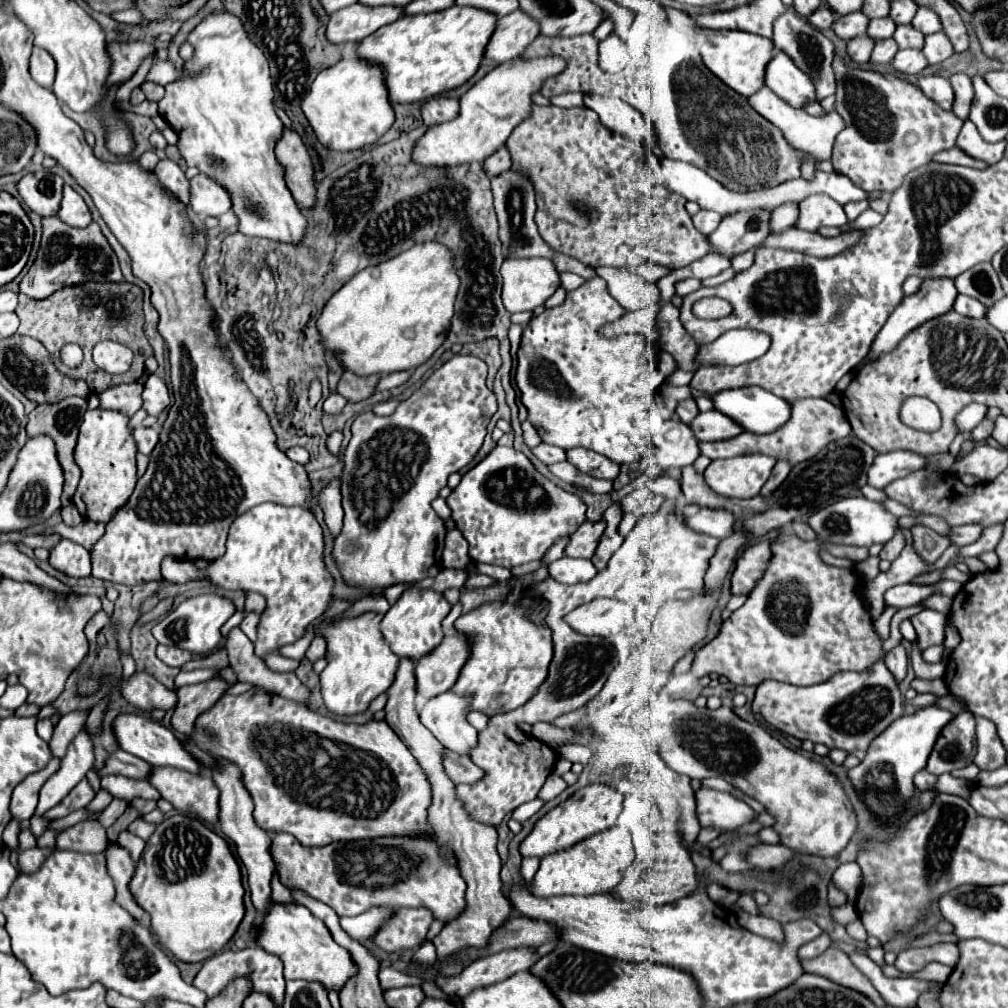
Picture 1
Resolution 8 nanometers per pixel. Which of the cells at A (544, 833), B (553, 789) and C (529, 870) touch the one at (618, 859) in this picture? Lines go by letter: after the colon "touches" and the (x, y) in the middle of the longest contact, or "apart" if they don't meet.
A: touches (577, 842)
B: apart
C: touches (537, 870)

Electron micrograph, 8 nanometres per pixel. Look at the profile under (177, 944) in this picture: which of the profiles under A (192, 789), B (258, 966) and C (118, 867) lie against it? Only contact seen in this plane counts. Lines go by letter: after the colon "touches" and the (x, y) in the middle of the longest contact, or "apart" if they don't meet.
A: touches (195, 817)
B: touches (212, 955)
C: touches (133, 894)

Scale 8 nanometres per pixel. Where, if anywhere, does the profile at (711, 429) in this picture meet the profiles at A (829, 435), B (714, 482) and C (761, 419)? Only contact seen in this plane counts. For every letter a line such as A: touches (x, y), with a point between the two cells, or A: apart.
A: touches (722, 440)
B: apart
C: touches (731, 418)

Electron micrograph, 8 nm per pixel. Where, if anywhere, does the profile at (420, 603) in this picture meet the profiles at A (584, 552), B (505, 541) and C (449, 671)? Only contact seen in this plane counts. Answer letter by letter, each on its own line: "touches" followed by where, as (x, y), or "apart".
A: apart
B: apart
C: touches (431, 651)

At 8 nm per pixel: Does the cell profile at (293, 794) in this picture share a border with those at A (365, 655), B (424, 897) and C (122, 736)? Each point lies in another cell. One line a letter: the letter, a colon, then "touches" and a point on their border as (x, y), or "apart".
A: touches (334, 716)
B: touches (351, 840)
C: touches (192, 755)

